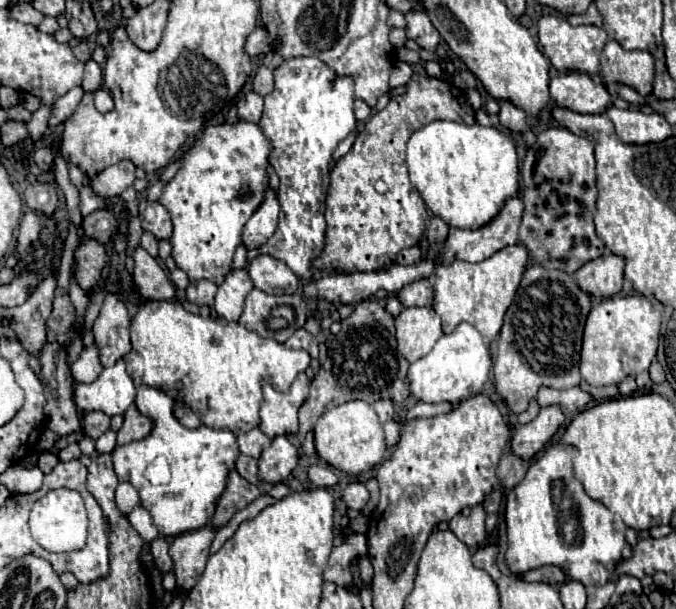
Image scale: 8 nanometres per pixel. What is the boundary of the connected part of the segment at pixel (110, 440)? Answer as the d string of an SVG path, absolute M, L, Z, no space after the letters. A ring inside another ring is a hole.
M107 430L99 440L97 440L97 452L103 454L103 452L111 452L115 448L115 440L117 440L117 434L113 430Z

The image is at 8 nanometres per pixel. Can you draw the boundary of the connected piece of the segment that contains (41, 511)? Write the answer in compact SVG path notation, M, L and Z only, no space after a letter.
M67 488L48 492L33 505L29 517L29 528L33 540L39 542L49 552L71 552L71 550L84 548L87 540L88 520L81 495Z

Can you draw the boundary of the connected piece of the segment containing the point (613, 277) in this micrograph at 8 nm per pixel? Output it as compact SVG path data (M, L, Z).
M605 252L603 256L579 268L579 272L575 272L575 280L583 292L597 298L609 298L621 292L623 266L625 262L621 256Z

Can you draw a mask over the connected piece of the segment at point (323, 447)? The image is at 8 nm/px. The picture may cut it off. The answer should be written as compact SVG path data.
M351 400L347 404L335 406L331 412L325 412L315 426L315 448L321 460L347 474L361 474L371 470L383 462L387 452L383 426L375 416L373 406L363 400Z

